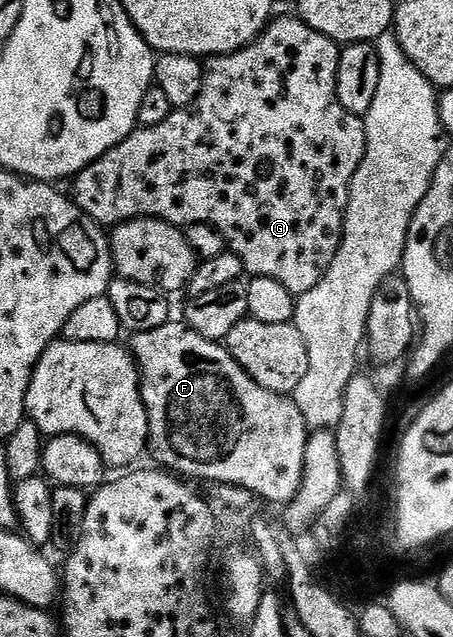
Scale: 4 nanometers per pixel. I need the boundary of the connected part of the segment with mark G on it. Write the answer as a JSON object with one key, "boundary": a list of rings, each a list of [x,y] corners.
{"boundary":[[[275,16],[266,26],[266,30],[240,51],[209,58],[204,65],[206,74],[202,93],[194,104],[189,109],[175,109],[168,115],[168,119],[164,119],[164,123],[159,123],[156,127],[135,128],[133,133],[128,134],[116,147],[112,147],[112,151],[105,153],[98,161],[93,161],[83,173],[73,178],[74,204],[80,206],[92,220],[103,227],[122,225],[125,221],[134,221],[138,217],[157,217],[159,221],[179,227],[211,225],[220,231],[229,252],[240,255],[247,274],[276,279],[295,295],[312,291],[312,287],[316,287],[316,283],[324,279],[328,267],[332,267],[332,259],[336,259],[336,251],[342,242],[350,184],[366,150],[366,122],[340,107],[340,99],[336,95],[336,71],[340,52],[338,42],[320,35],[320,31],[308,27],[297,16],[294,17]]]}

